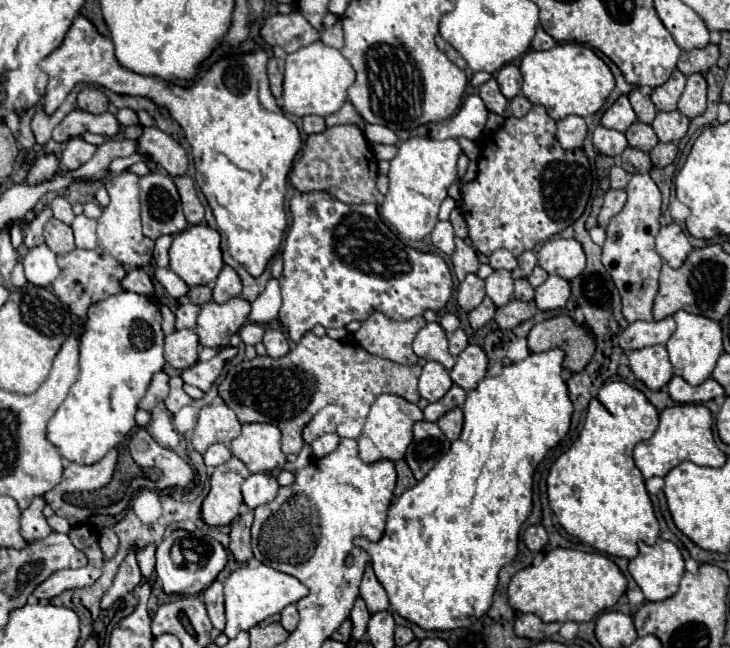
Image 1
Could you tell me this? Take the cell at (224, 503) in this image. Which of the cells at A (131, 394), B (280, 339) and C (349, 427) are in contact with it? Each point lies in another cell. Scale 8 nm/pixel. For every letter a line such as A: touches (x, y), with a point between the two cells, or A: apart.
A: apart
B: apart
C: apart

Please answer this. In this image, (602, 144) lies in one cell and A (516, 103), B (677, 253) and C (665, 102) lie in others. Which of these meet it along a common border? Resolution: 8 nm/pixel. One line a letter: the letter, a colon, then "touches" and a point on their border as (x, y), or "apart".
A: apart
B: apart
C: apart

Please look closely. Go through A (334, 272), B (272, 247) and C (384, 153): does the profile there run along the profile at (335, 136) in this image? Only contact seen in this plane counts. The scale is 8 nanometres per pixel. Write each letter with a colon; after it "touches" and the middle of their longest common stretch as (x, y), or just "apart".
A: touches (337, 198)
B: touches (295, 160)
C: touches (373, 151)

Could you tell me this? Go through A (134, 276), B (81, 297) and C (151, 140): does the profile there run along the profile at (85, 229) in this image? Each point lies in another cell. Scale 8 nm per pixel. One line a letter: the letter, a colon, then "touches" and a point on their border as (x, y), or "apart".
A: apart
B: touches (84, 248)
C: apart

